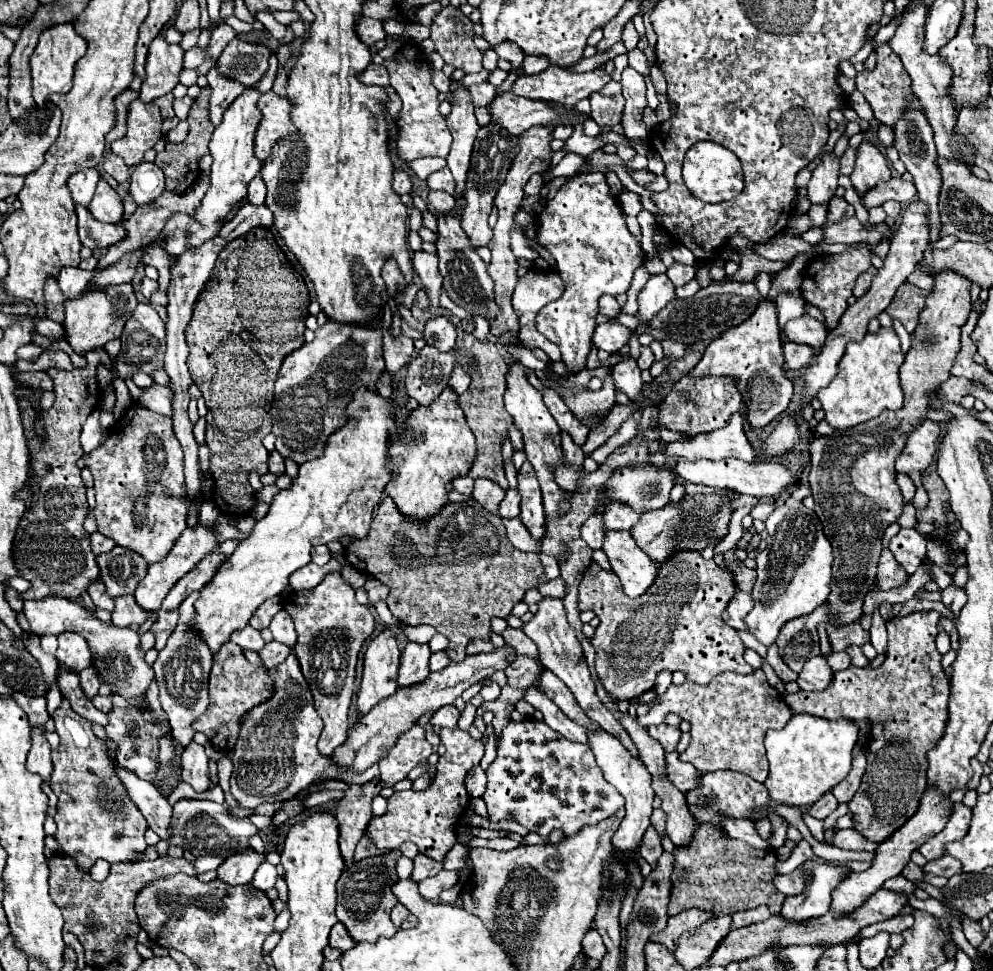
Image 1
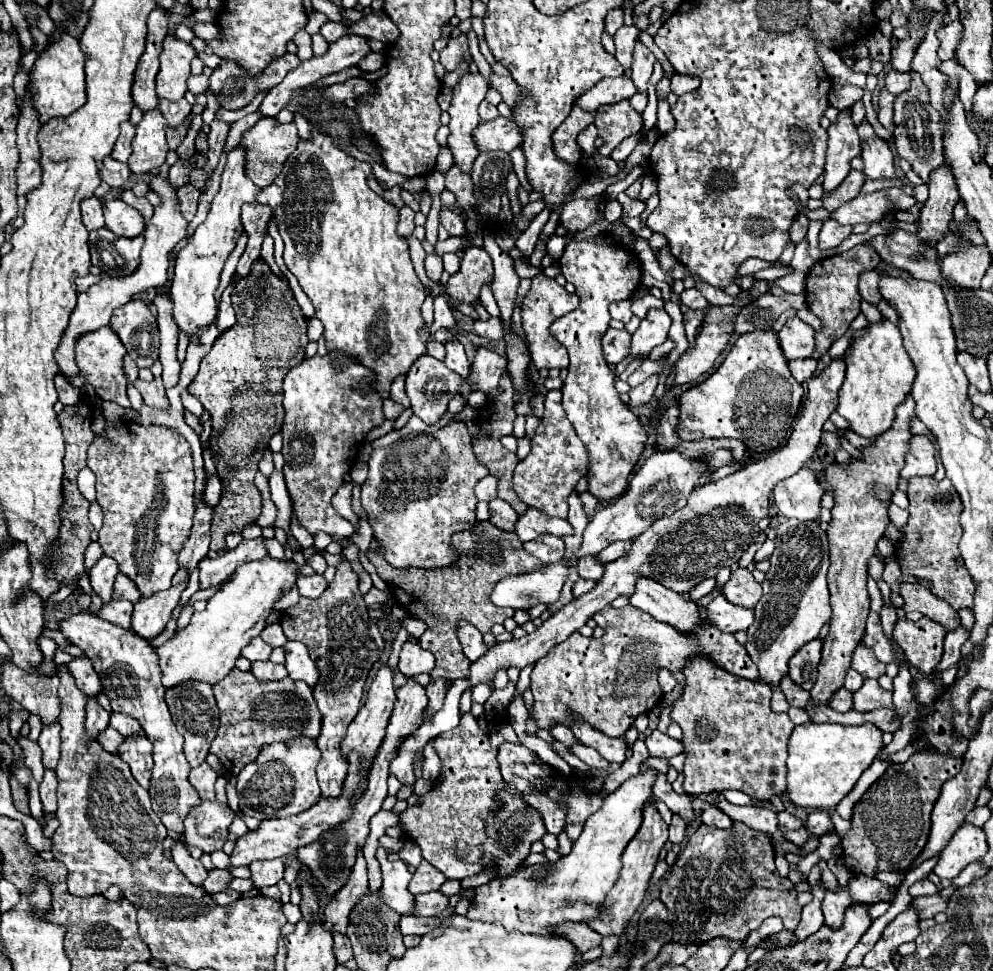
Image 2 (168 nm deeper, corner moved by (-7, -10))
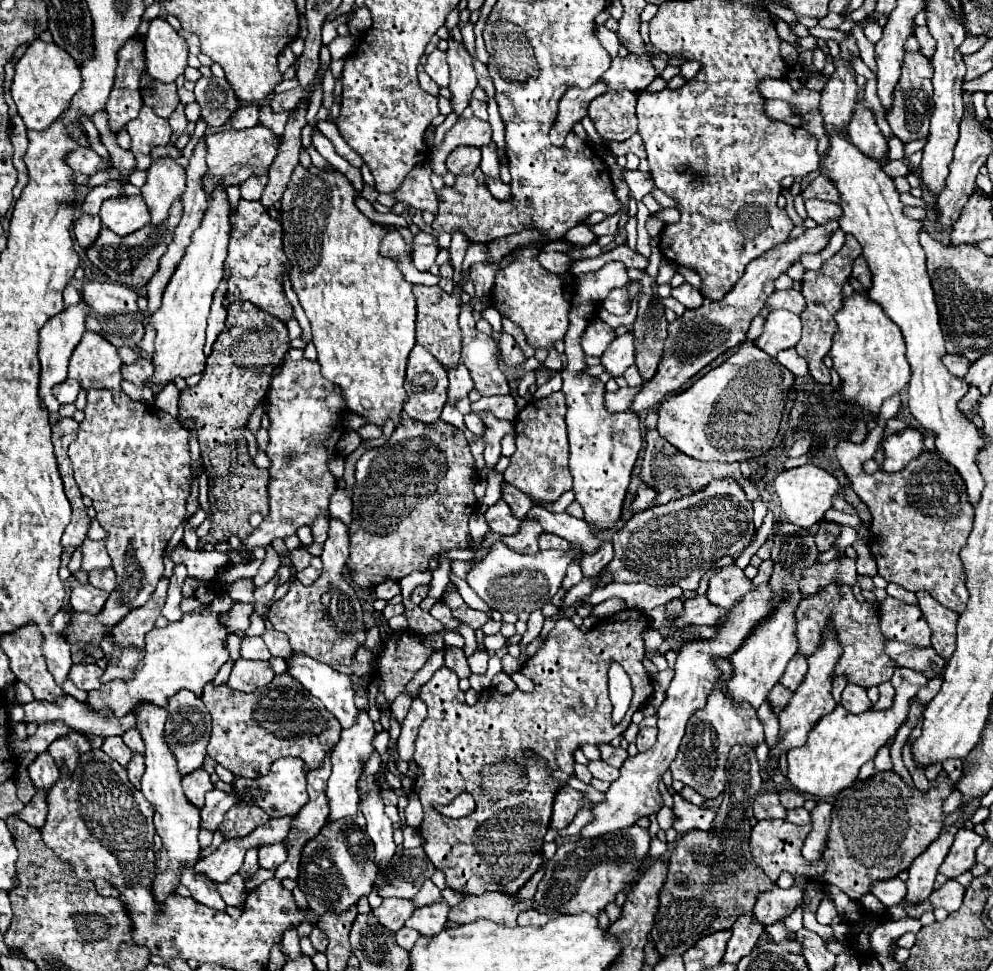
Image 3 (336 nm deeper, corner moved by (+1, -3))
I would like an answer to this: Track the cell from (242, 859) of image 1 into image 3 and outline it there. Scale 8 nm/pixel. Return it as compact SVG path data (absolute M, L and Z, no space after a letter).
M273 843L273 845L263 845L259 849L259 865L263 869L277 869L281 863L287 859L287 849L283 843Z

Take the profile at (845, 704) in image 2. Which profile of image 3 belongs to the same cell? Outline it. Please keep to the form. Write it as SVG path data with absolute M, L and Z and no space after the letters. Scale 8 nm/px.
M847 685L845 687L841 705L849 713L865 713L865 711L869 711L873 707L873 703L867 697L867 691L863 687L857 687L857 685Z

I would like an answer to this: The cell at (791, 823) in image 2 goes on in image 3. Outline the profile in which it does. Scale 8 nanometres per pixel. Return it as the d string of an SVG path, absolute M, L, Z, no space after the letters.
M783 789L783 791L781 791L781 805L783 805L785 809L803 807L803 803L805 803L803 793L799 793L799 791L795 791L795 789Z

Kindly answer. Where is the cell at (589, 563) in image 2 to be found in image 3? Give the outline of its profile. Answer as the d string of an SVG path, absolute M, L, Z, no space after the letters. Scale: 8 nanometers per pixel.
M571 563L569 569L567 569L567 575L565 575L563 583L561 583L561 587L563 587L565 591L569 591L569 589L571 589L573 585L577 585L581 579L583 579L583 575L581 575L581 567L579 567L579 563Z

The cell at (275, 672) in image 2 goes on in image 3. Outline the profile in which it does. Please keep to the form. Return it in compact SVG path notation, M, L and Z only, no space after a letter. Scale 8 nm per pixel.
M239 659L235 661L231 675L227 679L227 685L235 691L243 691L243 693L253 693L259 687L265 687L271 683L273 679L273 671L269 667L267 661L247 661L247 659Z

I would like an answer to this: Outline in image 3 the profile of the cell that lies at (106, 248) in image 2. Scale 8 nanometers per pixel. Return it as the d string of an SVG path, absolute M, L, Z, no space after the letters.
M177 199L171 205L169 217L163 225L157 225L157 227L147 225L145 229L135 231L135 233L125 235L125 237L113 235L113 231L103 229L101 235L97 237L97 243L93 243L93 247L85 253L91 259L91 263L99 271L103 271L111 281L123 283L131 289L143 289L151 281L151 277L159 271L159 259L167 251L167 245L173 241L173 233L175 233L175 227L179 225L179 221L181 221L181 201Z

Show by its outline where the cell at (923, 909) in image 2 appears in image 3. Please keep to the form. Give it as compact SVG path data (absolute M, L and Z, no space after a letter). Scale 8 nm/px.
M949 879L941 889L933 891L929 901L933 903L933 907L945 907L951 913L951 911L957 911L957 907L961 907L963 895L965 895L965 887Z

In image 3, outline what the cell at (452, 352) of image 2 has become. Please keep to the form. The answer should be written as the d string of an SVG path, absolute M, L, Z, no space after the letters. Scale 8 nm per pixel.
M463 363L459 367L449 369L449 387L447 387L447 403L455 405L459 399L467 397L473 391L473 379Z

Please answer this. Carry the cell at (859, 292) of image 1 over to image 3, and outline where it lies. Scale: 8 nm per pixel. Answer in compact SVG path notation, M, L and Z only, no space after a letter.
M859 255L859 257L855 259L855 263L853 263L853 277L855 277L865 289L869 289L869 283L871 283L871 271L869 271L867 261L865 261L863 255Z

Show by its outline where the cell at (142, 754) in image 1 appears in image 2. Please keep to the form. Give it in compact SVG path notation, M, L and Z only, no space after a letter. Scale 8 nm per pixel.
M133 734L121 742L117 754L129 764L133 778L143 788L149 788L153 768L153 742L149 742L145 734Z

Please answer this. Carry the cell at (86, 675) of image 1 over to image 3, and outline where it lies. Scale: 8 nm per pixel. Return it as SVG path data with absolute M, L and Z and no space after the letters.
M71 733L67 737L59 737L57 741L53 741L47 751L51 753L51 757L55 759L55 765L59 769L67 767L67 775L73 775L73 771L79 765L79 757L83 753L87 753L89 749L91 749L91 745L83 735Z

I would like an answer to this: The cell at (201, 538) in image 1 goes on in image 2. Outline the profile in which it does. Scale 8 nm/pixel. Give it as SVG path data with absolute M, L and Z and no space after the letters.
M179 568L177 574L173 576L173 584L167 590L155 592L149 598L141 598L135 604L135 612L133 612L133 630L149 640L155 638L163 632L163 628L167 626L173 608L179 604L181 600L181 592L187 588L187 580L189 580L189 572L185 568Z

